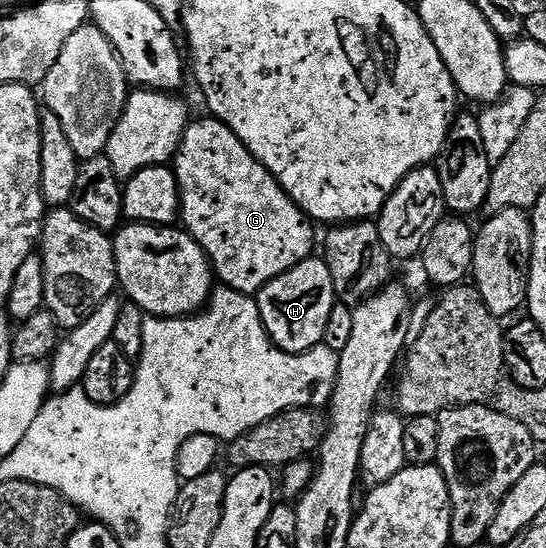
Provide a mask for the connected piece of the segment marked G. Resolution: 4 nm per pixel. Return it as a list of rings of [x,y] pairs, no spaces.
[[[213,117],[198,119],[187,126],[172,170],[178,178],[180,219],[185,230],[204,249],[211,268],[219,280],[233,291],[257,296],[265,283],[311,258],[315,224],[290,200],[269,169],[249,151],[228,125]]]

